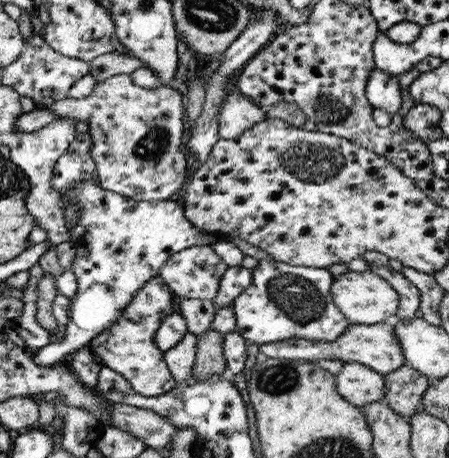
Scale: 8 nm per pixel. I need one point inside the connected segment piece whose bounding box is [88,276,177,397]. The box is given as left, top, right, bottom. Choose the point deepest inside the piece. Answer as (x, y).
(129, 347)

